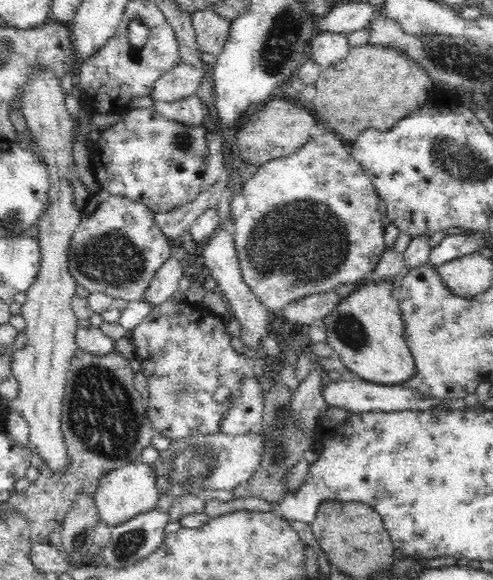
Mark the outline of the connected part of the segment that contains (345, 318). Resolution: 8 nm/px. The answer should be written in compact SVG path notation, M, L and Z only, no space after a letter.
M362 280L347 299L341 299L340 304L323 318L325 341L338 353L348 370L362 380L379 385L400 385L416 374L416 361L404 339L404 321L392 289L391 280Z

